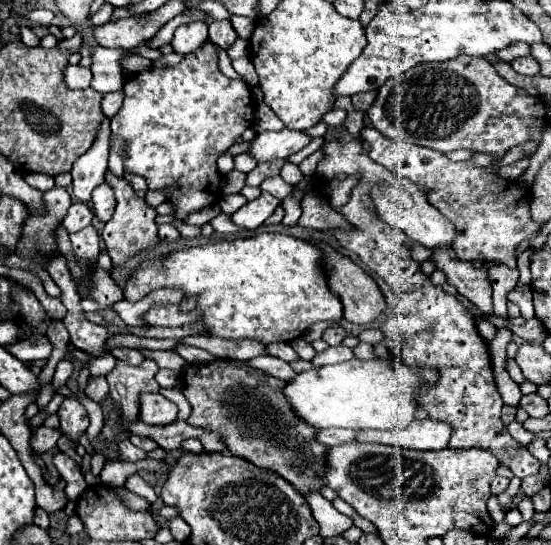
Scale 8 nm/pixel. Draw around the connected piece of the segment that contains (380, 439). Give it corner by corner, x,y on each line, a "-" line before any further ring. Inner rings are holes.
434,419
412,421
412,425
404,429
390,429
390,431
358,431
356,441
362,443
384,443
384,445
398,445
406,449
444,449
448,447
450,439
450,425
440,423

